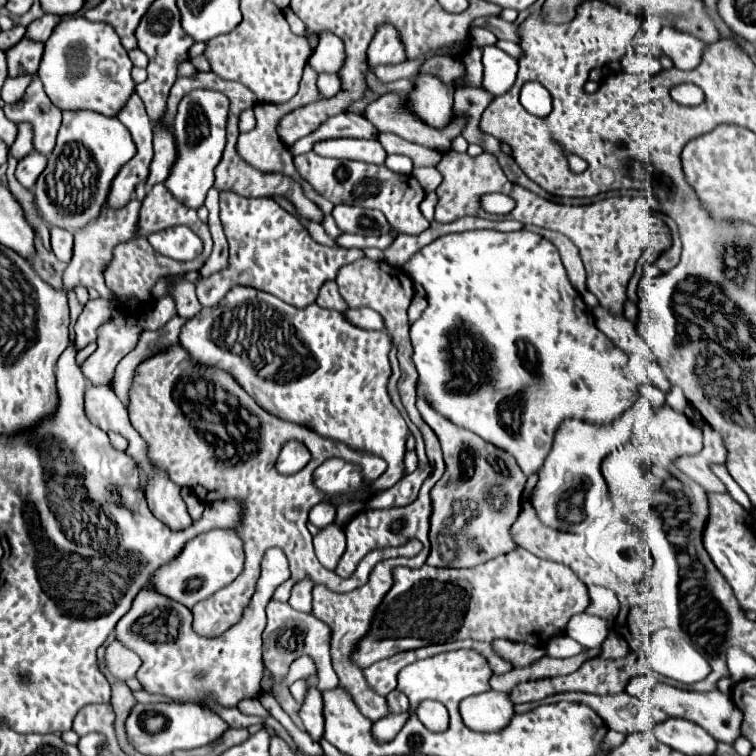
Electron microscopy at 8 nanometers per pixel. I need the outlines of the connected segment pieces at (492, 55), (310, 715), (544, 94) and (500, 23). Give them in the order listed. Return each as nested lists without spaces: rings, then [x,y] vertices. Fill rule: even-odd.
[[[490,45],[482,49],[482,63],[485,66],[483,88],[495,96],[505,94],[515,82],[517,60],[497,46]]]
[[[315,684],[307,690],[307,696],[299,710],[299,716],[303,720],[309,736],[319,742],[323,736],[323,698]]]
[[[538,82],[526,83],[521,89],[519,100],[529,113],[539,117],[546,117],[552,110],[552,107],[547,107],[552,104],[552,97]]]
[[[485,18],[485,28],[489,28],[499,40],[513,40],[513,42],[519,42],[519,36],[517,36],[517,24],[511,24],[511,22],[505,22],[501,18]]]

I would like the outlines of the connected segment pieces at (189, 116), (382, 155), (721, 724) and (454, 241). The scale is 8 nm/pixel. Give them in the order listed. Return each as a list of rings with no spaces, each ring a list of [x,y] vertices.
[[[195,88],[191,94],[187,94],[179,102],[177,116],[173,120],[179,158],[171,170],[171,176],[165,180],[165,186],[185,206],[191,206],[191,208],[203,206],[205,194],[215,182],[213,170],[219,164],[225,142],[227,142],[227,138],[225,138],[227,114],[229,114],[229,98],[221,92],[215,92],[215,90]]]
[[[337,138],[327,142],[317,142],[313,148],[317,154],[345,160],[361,160],[369,164],[385,164],[387,152],[383,150],[377,138],[371,140],[353,140],[353,138]]]
[[[659,684],[649,698],[653,700],[655,708],[661,708],[663,712],[667,712],[667,716],[675,716],[675,718],[685,718],[691,720],[695,724],[699,724],[703,730],[707,730],[717,742],[725,742],[725,744],[735,744],[735,740],[741,736],[741,722],[743,722],[743,714],[741,710],[735,706],[733,698],[729,694],[723,694],[721,690],[711,690],[711,692],[689,692],[689,690],[679,690],[679,688],[671,688],[667,684]]]
[[[475,230],[475,232],[463,232],[463,234],[447,234],[443,238],[437,238],[423,250],[419,250],[405,266],[403,272],[417,284],[421,284],[427,292],[429,306],[421,314],[417,322],[411,324],[411,344],[413,344],[413,362],[419,372],[419,386],[417,396],[425,398],[439,414],[449,418],[451,422],[473,430],[483,440],[499,446],[501,450],[507,450],[515,460],[519,462],[521,470],[529,476],[531,472],[539,472],[539,466],[543,466],[543,458],[547,456],[547,450],[551,448],[553,434],[559,428],[559,424],[565,418],[581,418],[585,422],[613,422],[619,418],[639,396],[637,380],[631,376],[627,368],[627,354],[621,350],[615,350],[603,334],[599,334],[599,328],[595,326],[595,318],[591,314],[591,308],[583,302],[581,294],[571,286],[565,266],[559,258],[559,252],[551,242],[541,238],[539,234],[519,230],[519,232],[495,232],[495,230]]]

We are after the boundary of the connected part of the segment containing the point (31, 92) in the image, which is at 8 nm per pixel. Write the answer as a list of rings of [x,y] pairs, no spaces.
[[[39,78],[31,82],[31,86],[25,90],[23,98],[15,104],[3,106],[7,118],[11,122],[31,122],[35,130],[35,150],[41,154],[51,154],[55,148],[55,138],[61,128],[61,112],[51,106],[51,100],[47,98],[43,84]]]

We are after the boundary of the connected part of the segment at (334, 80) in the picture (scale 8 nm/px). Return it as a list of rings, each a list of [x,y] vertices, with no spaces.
[[[321,74],[319,76],[319,90],[323,90],[323,98],[335,96],[341,90],[341,78],[337,74]]]

